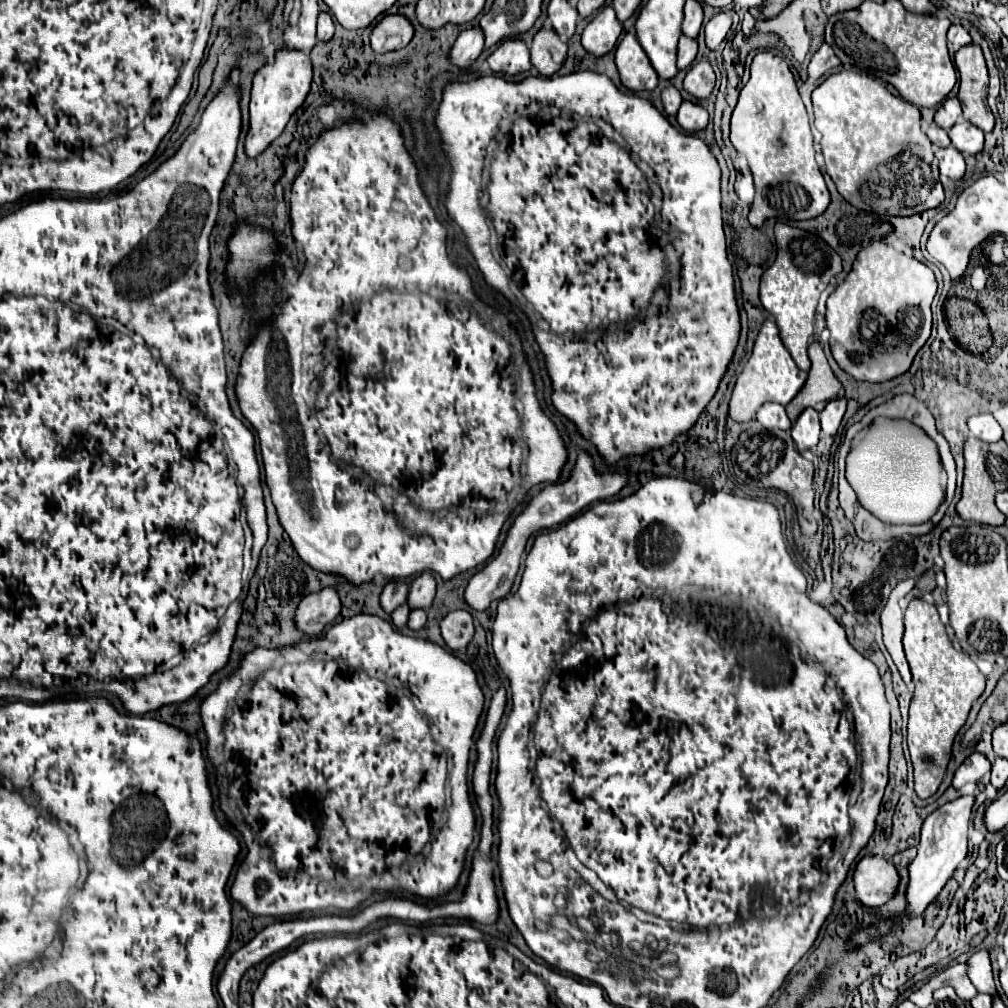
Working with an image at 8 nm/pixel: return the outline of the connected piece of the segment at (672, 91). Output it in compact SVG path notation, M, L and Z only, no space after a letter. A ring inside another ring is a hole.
M668 86L662 90L662 102L664 102L664 110L666 114L676 114L678 108L680 108L680 102L682 102L682 96L678 92L676 86Z

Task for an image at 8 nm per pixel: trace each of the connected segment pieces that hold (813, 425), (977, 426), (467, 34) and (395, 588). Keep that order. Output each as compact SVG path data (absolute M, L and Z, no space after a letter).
M804 410L792 426L792 438L800 452L818 444L820 438L820 418L816 410Z
M978 414L968 420L968 428L972 436L980 438L982 442L998 442L1002 440L1002 428L994 420L992 414Z
M472 26L472 28L460 32L460 36L454 42L454 48L450 52L450 58L458 66L468 66L480 56L482 50L484 50L482 28L480 26Z
M390 580L382 590L382 598L380 598L382 608L386 612L392 612L394 608L398 608L400 604L406 602L406 594L408 594L408 584L404 580L402 582Z

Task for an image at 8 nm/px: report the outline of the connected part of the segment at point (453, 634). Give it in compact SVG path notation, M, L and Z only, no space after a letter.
M454 610L442 620L440 628L446 644L452 650L460 650L466 648L474 636L474 618L468 610Z

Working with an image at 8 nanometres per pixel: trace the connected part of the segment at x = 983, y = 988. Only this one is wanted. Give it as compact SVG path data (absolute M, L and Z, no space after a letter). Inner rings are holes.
M986 948L974 952L966 964L970 966L970 980L976 984L980 992L996 994L994 978L992 978L992 964L990 964L990 952Z

